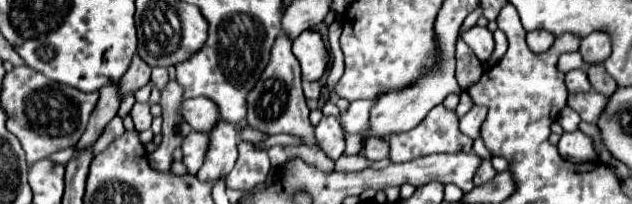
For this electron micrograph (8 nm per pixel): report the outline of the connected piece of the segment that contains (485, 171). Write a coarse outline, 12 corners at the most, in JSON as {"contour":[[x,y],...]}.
{"contour":[[484,161],[474,177],[476,187],[490,183],[496,169],[490,161]]}

